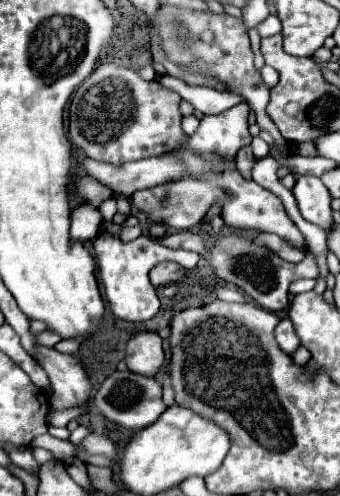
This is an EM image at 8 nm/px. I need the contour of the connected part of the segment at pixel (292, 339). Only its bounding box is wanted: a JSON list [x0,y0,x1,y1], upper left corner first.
[274,319,300,355]

